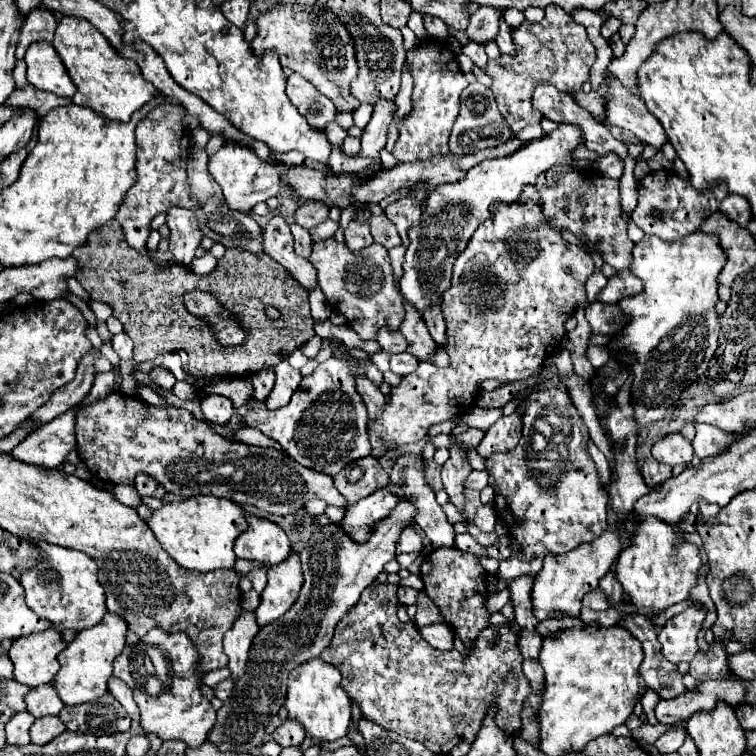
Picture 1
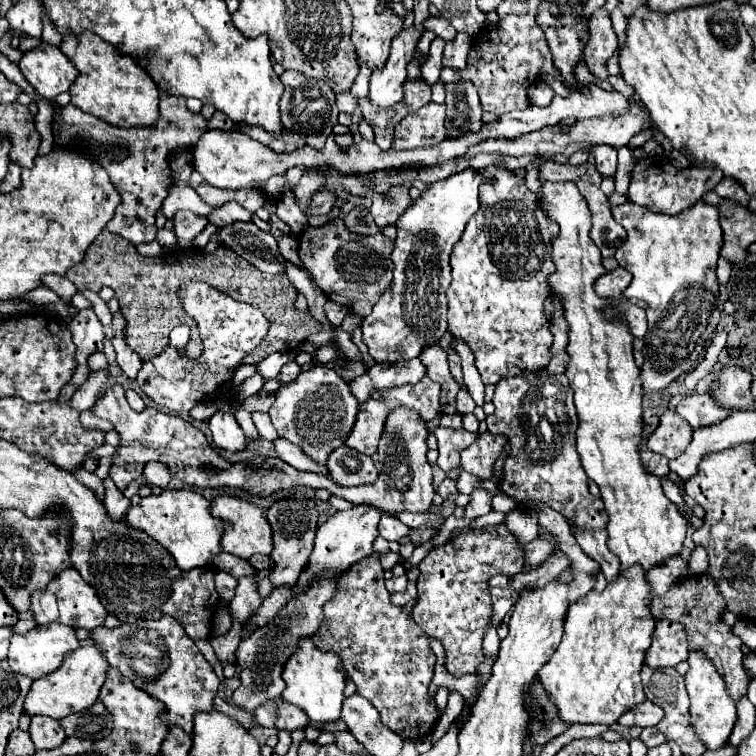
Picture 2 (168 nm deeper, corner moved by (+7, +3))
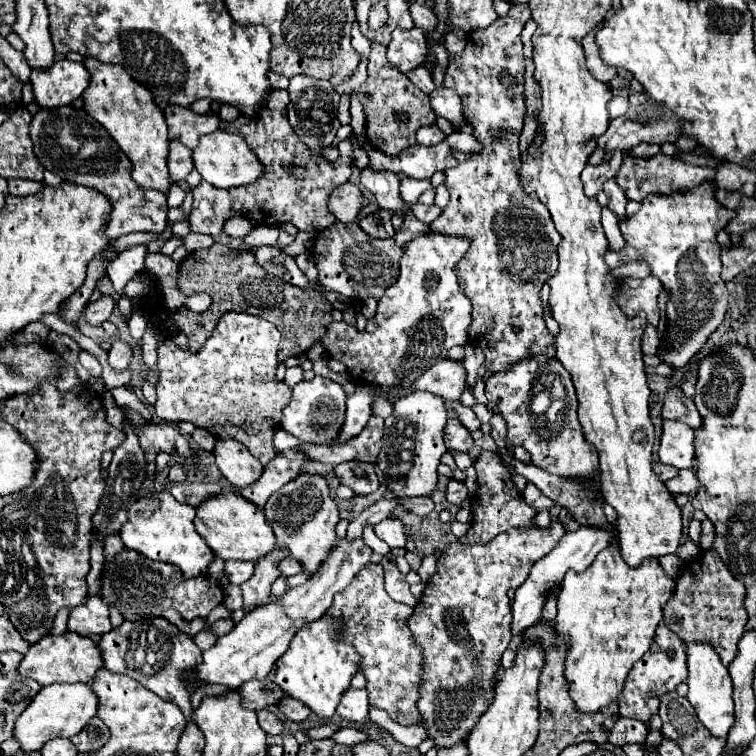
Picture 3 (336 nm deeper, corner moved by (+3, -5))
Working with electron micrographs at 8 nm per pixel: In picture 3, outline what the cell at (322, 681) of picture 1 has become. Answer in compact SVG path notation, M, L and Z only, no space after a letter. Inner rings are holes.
M323 615L321 619L301 627L297 635L293 637L293 643L289 645L289 651L281 655L275 669L275 683L291 697L303 701L313 713L317 713L323 719L329 719L337 705L341 695L347 691L351 677L359 671L361 655L357 655L357 649L343 641L341 629L345 627L345 621L341 617Z

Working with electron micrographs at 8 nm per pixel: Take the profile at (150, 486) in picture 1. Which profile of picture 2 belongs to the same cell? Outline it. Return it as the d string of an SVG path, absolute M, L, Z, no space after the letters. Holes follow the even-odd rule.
M149 461L149 463L145 463L145 467L143 467L143 477L145 477L151 485L157 485L157 487L161 487L161 489L167 489L167 487L169 487L169 481L171 481L167 465L163 465L163 463L159 463L159 461Z

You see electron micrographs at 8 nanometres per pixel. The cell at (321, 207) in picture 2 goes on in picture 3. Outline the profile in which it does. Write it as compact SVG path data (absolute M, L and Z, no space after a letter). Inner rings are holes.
M343 183L329 197L329 209L341 223L357 223L363 207L363 193L353 183Z

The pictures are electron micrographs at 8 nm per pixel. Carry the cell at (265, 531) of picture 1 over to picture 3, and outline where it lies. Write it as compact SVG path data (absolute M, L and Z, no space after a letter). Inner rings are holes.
M233 491L211 495L203 503L199 503L193 523L197 533L207 541L207 545L219 559L257 561L261 555L271 553L275 547L273 531L269 531L269 523L265 521L263 511Z

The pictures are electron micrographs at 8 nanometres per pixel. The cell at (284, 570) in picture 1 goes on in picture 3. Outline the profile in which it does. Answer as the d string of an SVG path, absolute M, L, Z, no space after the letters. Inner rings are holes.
M301 473L279 491L275 491L265 503L265 519L273 527L277 543L289 547L289 555L301 561L305 571L315 573L337 541L335 527L339 523L339 509L331 497L327 479L317 473Z

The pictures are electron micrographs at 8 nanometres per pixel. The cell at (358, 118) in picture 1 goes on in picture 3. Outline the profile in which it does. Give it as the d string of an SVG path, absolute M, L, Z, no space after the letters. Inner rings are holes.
M357 21L353 23L353 29L351 29L351 37L353 37L353 47L357 49L357 53L359 55L369 55L369 47L371 47L371 41L369 39L365 39L365 35L361 35L361 31L359 31L359 27L357 27Z

